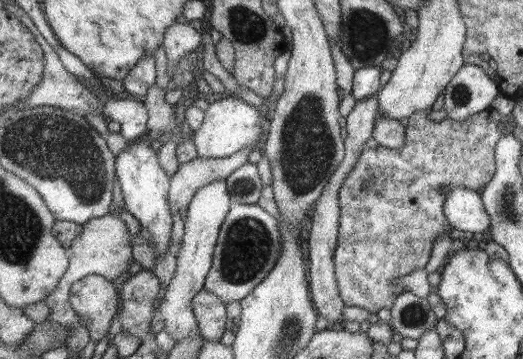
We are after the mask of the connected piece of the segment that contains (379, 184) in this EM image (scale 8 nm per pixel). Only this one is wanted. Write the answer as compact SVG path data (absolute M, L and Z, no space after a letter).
M486 109L478 115L470 117L468 120L454 121L447 117L440 122L434 122L426 117L428 113L414 113L409 118L408 124L405 126L405 144L399 150L391 150L386 146L377 146L376 148L365 147L355 168L349 173L340 188L340 219L338 223L337 247L334 253L335 279L338 286L340 298L346 307L358 307L372 314L377 314L380 309L390 309L397 300L398 295L406 293L404 288L398 288L393 285L396 279L406 277L410 273L414 273L416 269L425 268L430 260L430 251L432 251L432 241L434 235L442 235L442 233L452 233L448 218L445 216L444 205L446 196L453 187L466 186L467 188L482 191L486 184L493 179L497 173L497 161L495 160L495 152L497 151L497 143L502 137L502 115L494 109Z

